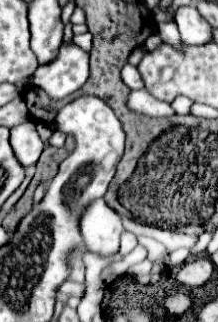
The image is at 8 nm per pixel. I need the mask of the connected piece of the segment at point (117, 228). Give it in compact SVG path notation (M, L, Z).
M97 199L87 207L79 227L89 253L101 257L113 257L119 253L119 239L125 227L121 217L109 209L103 199Z

